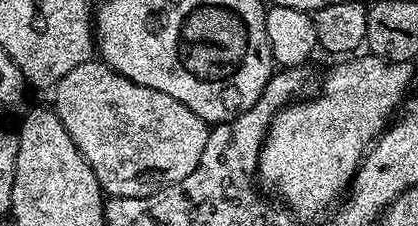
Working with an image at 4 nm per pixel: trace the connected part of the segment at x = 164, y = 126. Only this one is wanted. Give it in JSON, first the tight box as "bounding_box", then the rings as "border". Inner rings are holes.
{"bounding_box":[54,59,209,197],"border":[[[93,59],[74,67],[54,87],[56,102],[54,108],[58,119],[62,119],[62,127],[74,139],[74,147],[90,163],[100,188],[108,197],[145,197],[156,192],[160,173],[161,186],[173,185],[178,179],[186,179],[194,167],[202,159],[202,150],[206,147],[209,122],[203,121],[190,107],[178,103],[178,99],[170,99],[170,95],[162,95],[162,91],[154,91],[150,87],[142,87],[142,83],[134,83],[126,79],[118,71],[114,71],[99,59]]]}

